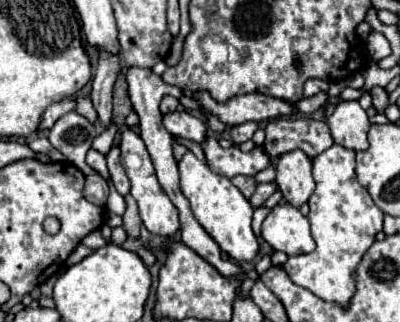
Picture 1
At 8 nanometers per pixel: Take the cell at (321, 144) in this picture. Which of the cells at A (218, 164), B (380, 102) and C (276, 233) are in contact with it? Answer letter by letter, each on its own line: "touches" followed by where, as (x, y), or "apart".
A: touches (265, 152)
B: apart
C: apart

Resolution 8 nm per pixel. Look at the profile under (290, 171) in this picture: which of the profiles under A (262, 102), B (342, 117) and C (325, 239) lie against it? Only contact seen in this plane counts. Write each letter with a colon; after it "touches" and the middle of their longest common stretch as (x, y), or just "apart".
A: apart
B: apart
C: touches (313, 180)

